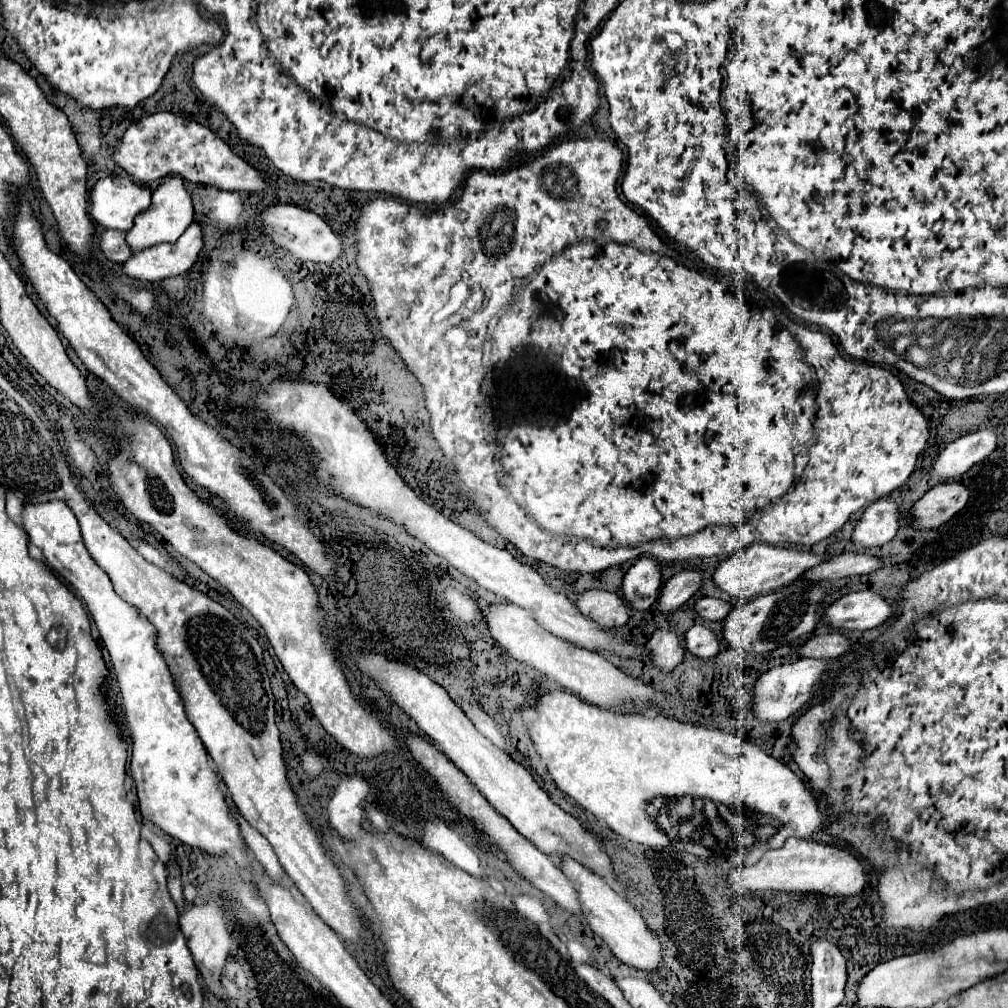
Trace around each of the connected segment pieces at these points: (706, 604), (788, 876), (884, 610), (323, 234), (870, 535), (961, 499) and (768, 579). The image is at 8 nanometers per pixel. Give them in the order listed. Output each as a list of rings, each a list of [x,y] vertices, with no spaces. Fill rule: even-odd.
[[[702,597],[696,601],[696,613],[702,619],[710,619],[710,621],[724,621],[732,609],[734,609],[732,603],[716,597]]]
[[[790,839],[782,849],[766,851],[762,859],[748,867],[742,865],[730,873],[730,885],[736,893],[746,891],[764,891],[764,889],[776,889],[776,891],[814,891],[824,895],[858,895],[868,885],[868,873],[858,857],[854,857],[850,851],[838,847],[838,845],[824,845],[816,841],[798,841]]]
[[[874,591],[848,593],[824,611],[824,623],[842,631],[866,631],[882,625],[894,613],[892,603]]]
[[[274,205],[262,213],[264,229],[272,237],[274,243],[292,251],[302,261],[316,263],[334,263],[342,255],[342,237],[334,233],[334,229],[316,213],[300,209],[296,205]]]
[[[892,499],[874,501],[858,521],[852,541],[860,547],[880,547],[892,541],[900,529],[900,507]]]
[[[960,481],[940,483],[936,487],[932,487],[910,511],[912,519],[914,519],[914,527],[936,529],[936,527],[944,525],[958,511],[964,509],[968,499],[970,499],[970,491]]]
[[[754,543],[738,553],[734,553],[732,557],[724,559],[716,573],[712,575],[714,583],[726,591],[730,597],[756,597],[762,593],[770,593],[776,591],[784,585],[794,583],[798,577],[802,577],[808,569],[824,563],[826,559],[822,555],[816,555],[812,551],[800,551],[794,547],[776,547],[776,545],[766,545],[766,543]]]

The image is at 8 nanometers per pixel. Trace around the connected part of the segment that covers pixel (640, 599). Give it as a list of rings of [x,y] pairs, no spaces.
[[[640,557],[624,575],[622,591],[624,599],[640,611],[650,609],[658,597],[662,587],[660,565],[652,557]]]

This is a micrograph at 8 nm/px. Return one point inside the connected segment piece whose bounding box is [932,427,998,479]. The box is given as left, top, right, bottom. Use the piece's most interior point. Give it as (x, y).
(958, 457)

